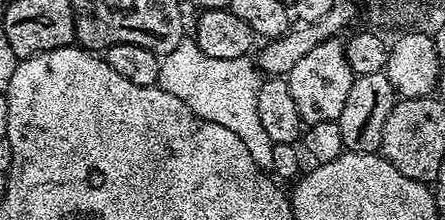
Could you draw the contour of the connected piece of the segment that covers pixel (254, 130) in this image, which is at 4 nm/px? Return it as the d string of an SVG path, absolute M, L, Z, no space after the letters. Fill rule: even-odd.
M185 39L173 47L173 51L162 54L159 63L158 88L169 91L176 99L181 99L193 115L218 123L228 131L233 131L241 143L260 163L269 163L277 155L273 139L265 132L265 126L257 115L257 91L261 80L260 70L250 56L237 59L213 59L197 47L193 39Z

